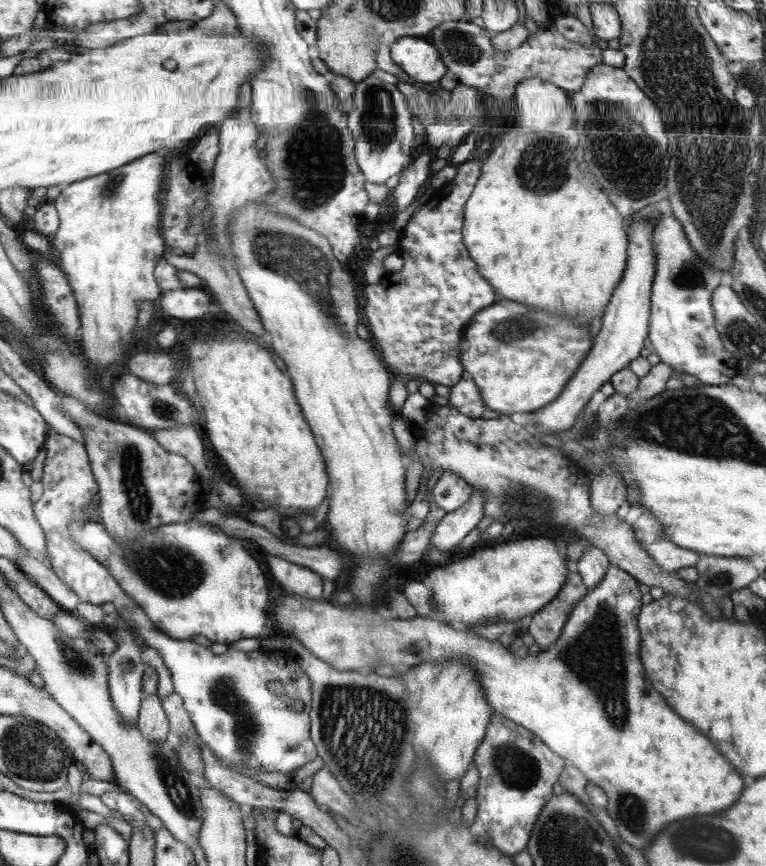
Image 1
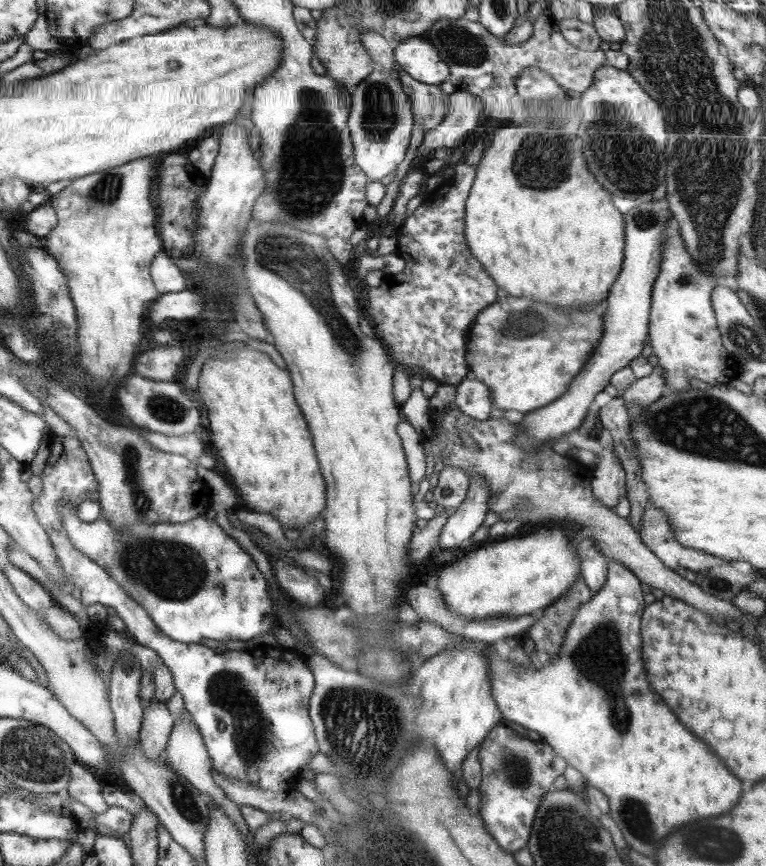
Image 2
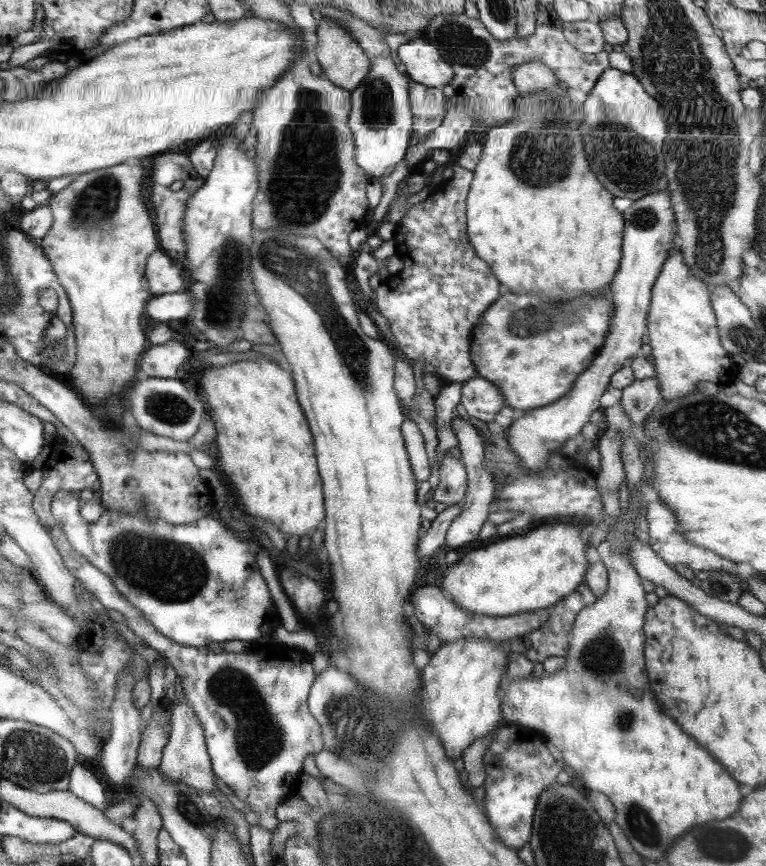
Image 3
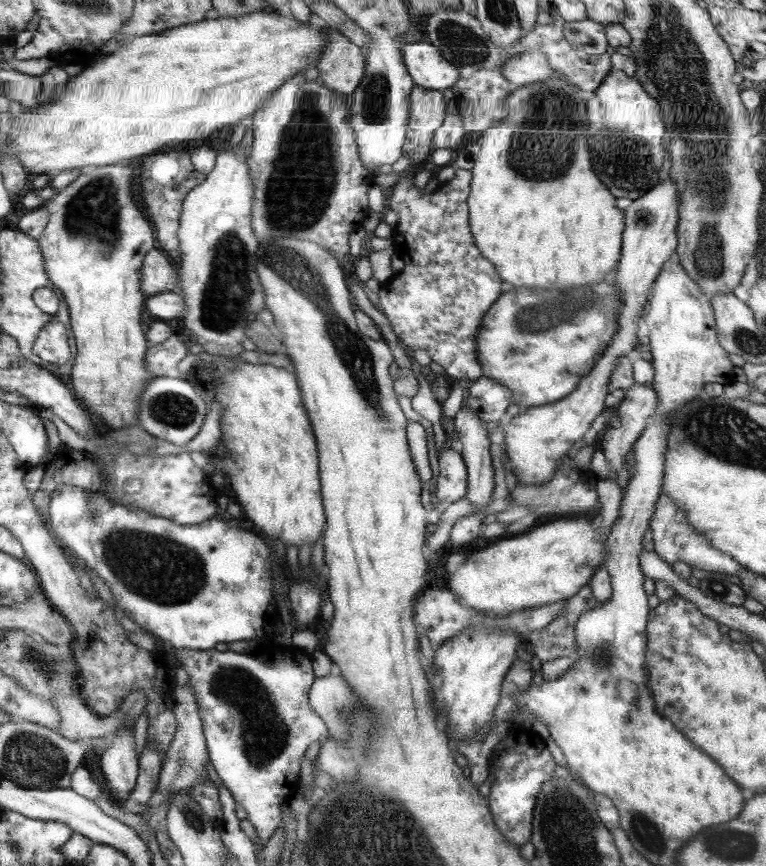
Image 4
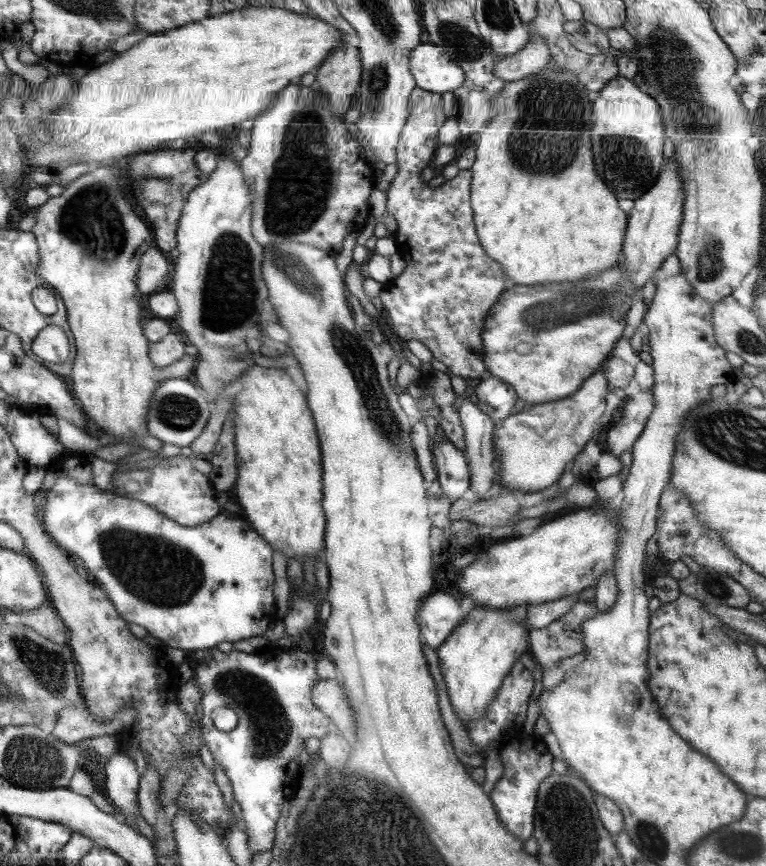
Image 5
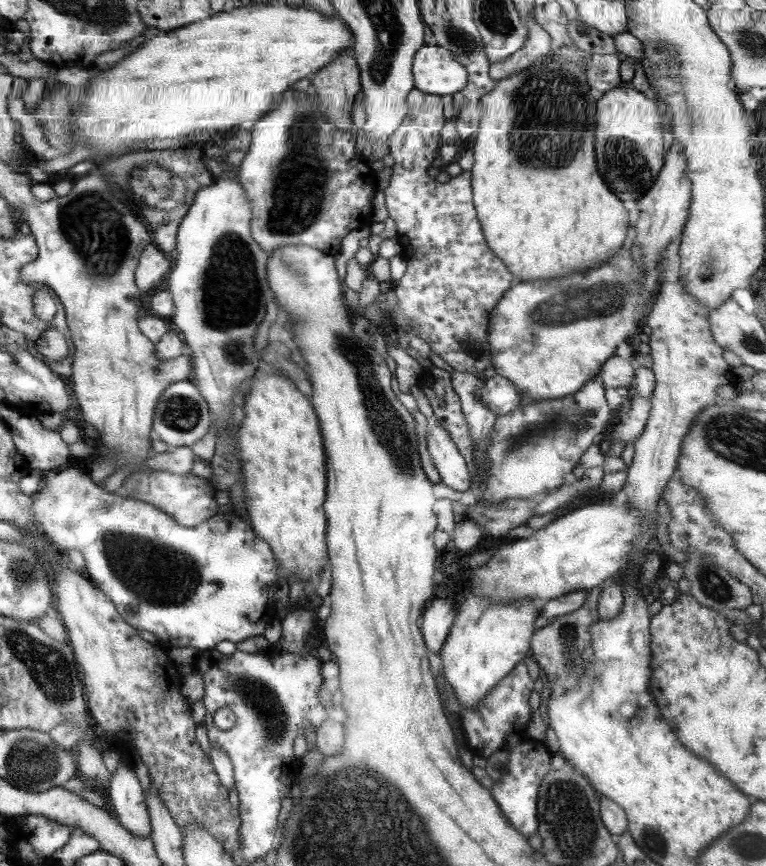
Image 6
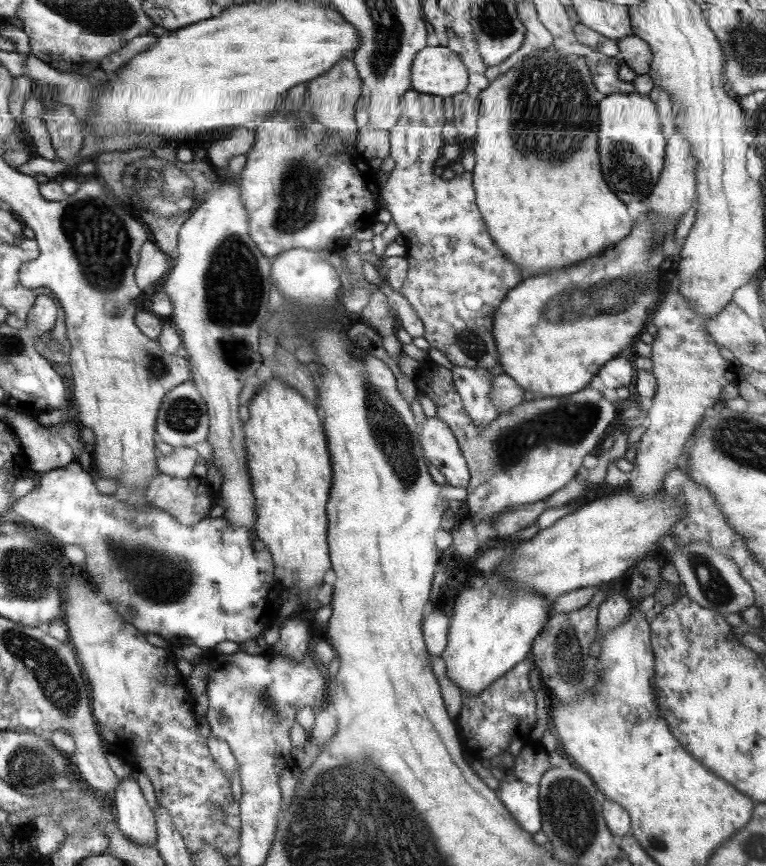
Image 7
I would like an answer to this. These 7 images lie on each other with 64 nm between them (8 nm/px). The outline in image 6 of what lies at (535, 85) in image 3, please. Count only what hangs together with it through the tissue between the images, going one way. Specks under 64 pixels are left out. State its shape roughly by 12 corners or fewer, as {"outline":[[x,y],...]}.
{"outline":[[531,12],[525,45],[490,65],[494,80],[530,68],[552,53],[550,35]]}

